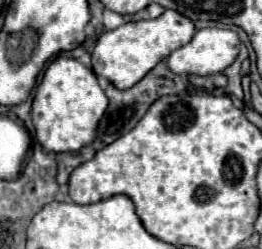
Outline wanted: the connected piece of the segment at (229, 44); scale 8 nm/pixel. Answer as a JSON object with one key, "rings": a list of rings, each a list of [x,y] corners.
{"rings":[[[199,29],[193,39],[167,57],[173,73],[213,75],[227,69],[239,55],[239,37],[231,29]]]}

